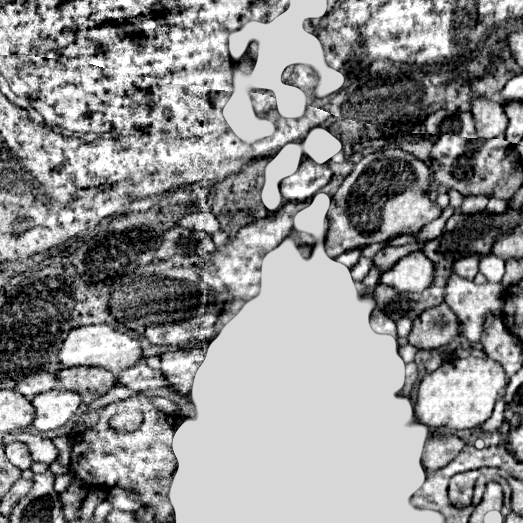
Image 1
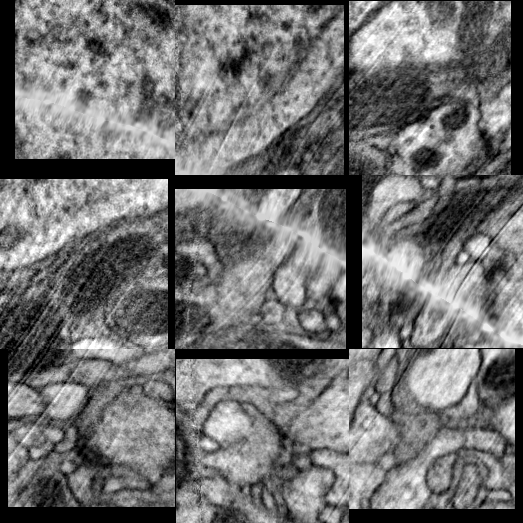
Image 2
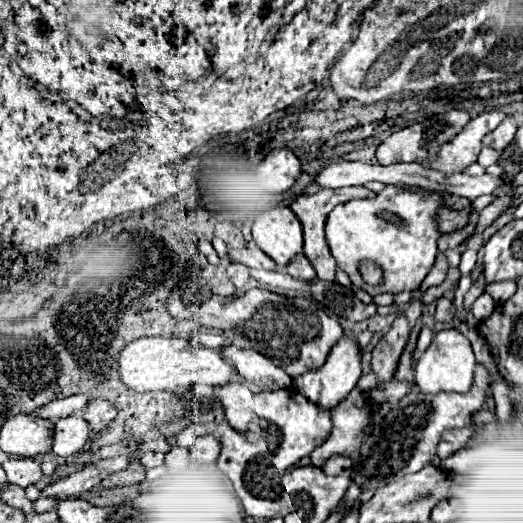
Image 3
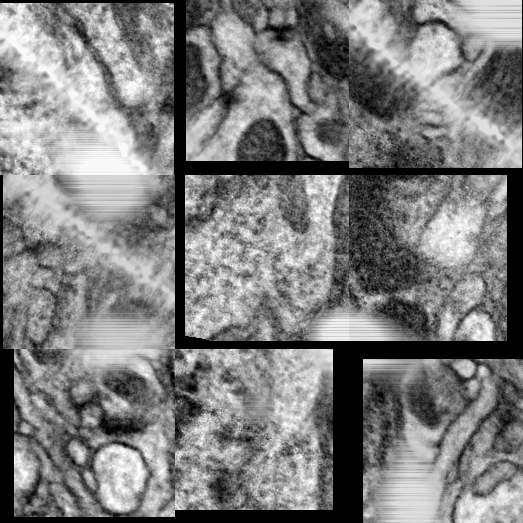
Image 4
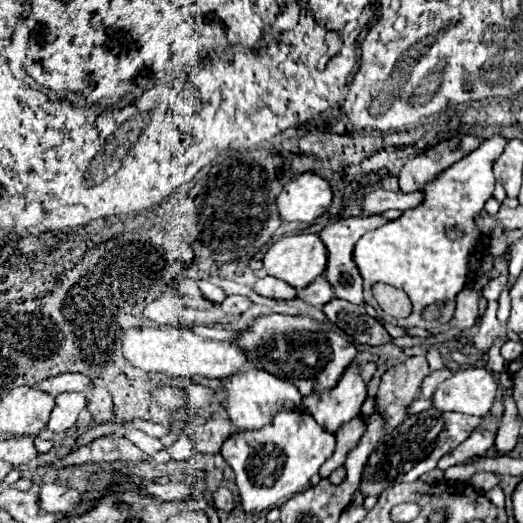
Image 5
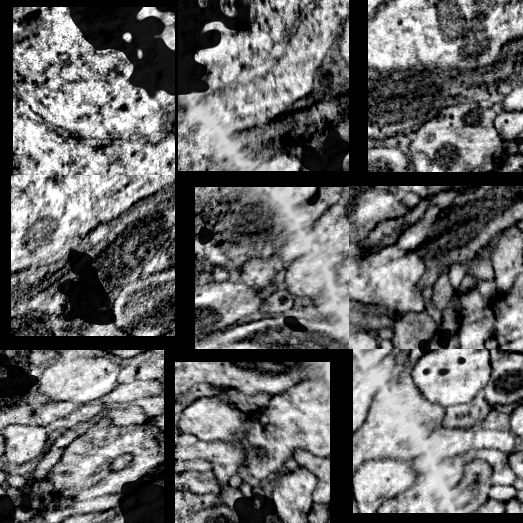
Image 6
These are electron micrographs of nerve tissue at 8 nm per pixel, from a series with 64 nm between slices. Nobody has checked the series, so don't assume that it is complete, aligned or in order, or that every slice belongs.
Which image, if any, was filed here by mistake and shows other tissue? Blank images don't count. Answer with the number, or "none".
none

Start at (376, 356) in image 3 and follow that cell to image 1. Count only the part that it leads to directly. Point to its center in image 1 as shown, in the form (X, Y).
(439, 326)

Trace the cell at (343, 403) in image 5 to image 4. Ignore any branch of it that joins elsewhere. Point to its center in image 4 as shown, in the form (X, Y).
(233, 37)

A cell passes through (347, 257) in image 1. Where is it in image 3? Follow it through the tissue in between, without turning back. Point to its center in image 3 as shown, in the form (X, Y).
(408, 253)

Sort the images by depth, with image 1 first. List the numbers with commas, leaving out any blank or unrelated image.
1, 2, 6, 4, 3, 5

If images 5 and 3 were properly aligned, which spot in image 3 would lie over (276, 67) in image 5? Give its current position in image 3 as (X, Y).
(261, 66)

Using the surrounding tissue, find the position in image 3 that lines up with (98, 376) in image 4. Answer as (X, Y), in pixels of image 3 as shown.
(518, 295)

